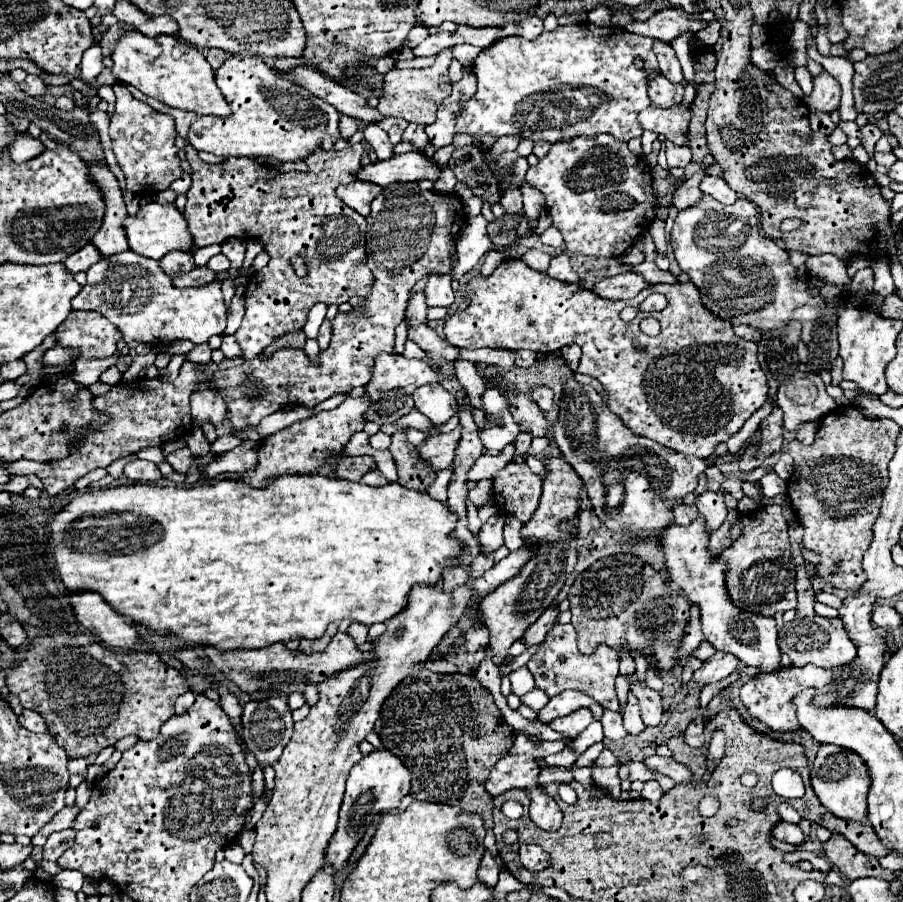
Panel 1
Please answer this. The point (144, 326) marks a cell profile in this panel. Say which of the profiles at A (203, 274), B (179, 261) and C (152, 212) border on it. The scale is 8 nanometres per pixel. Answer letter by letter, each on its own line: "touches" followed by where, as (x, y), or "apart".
A: touches (190, 286)
B: touches (164, 271)
C: touches (143, 255)

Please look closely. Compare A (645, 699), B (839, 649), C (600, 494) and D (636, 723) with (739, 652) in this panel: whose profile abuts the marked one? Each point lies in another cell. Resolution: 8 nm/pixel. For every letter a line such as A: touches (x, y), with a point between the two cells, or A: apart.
A: apart
B: touches (778, 642)
C: touches (663, 552)
D: apart

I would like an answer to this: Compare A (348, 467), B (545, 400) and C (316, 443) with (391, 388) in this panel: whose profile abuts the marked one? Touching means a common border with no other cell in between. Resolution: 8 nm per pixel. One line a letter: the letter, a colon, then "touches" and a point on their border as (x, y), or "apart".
A: apart
B: apart
C: touches (368, 407)

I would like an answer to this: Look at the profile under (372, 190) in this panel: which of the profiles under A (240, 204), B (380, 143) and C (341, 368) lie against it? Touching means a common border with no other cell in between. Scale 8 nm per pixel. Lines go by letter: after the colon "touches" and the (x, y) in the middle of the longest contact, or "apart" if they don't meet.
A: touches (344, 202)
B: apart
C: touches (371, 202)

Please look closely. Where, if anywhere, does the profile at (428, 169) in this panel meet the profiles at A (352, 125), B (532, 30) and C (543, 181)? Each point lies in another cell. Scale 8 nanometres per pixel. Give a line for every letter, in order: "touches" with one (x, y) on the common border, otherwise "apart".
A: apart
B: apart
C: apart

